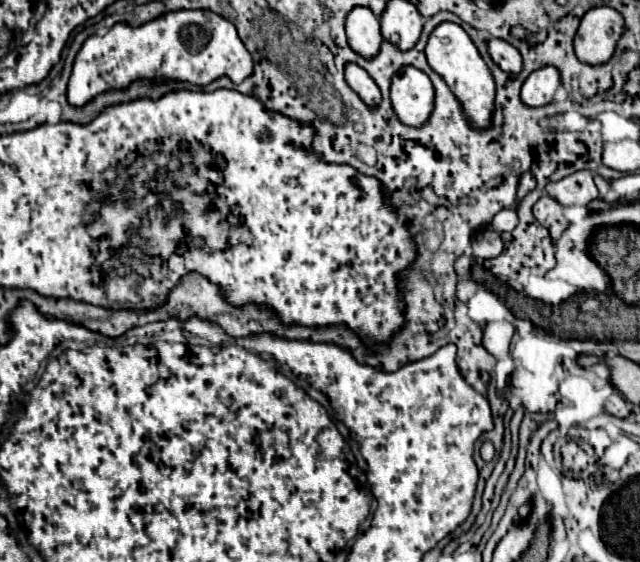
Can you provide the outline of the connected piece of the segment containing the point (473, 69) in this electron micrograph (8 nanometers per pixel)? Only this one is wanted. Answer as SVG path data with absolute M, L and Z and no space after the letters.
M448 21L440 23L428 39L426 57L428 57L428 65L446 81L446 85L462 103L468 121L472 121L472 125L476 127L488 127L488 117L492 117L492 105L494 105L494 81L490 69L482 61L468 33L456 23L448 23Z

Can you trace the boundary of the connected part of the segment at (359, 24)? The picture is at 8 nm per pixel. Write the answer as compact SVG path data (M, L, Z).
M354 7L346 17L346 35L350 47L362 57L374 57L384 41L380 21L368 7Z

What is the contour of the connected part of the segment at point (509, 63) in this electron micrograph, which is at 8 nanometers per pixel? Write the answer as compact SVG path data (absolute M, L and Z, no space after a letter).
M490 39L488 41L488 53L492 57L492 61L508 73L520 73L522 69L522 57L520 51L516 47L512 47L508 41L504 39Z

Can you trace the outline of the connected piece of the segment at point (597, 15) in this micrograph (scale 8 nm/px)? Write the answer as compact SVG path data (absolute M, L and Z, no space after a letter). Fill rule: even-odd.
M594 7L594 9L586 11L584 17L580 19L580 27L574 37L574 49L576 49L578 59L588 65L602 65L604 61L608 61L612 57L614 45L620 39L622 31L624 31L624 19L616 9Z

